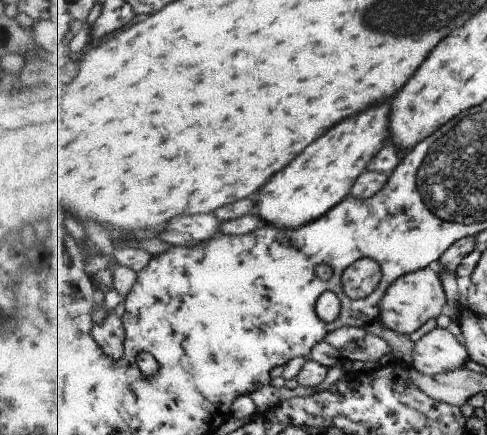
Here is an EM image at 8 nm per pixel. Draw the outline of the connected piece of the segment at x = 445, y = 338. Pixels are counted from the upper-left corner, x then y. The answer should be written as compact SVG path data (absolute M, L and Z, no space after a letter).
M435 327L414 344L411 365L433 376L465 368L469 359L470 352L454 328Z

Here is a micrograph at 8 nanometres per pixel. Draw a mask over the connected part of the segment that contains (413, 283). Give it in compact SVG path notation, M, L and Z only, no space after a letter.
M430 266L419 271L411 272L402 276L391 288L387 288L383 300L381 300L381 318L385 328L397 333L413 334L417 332L423 324L447 311L446 289L442 283L442 277L434 268Z

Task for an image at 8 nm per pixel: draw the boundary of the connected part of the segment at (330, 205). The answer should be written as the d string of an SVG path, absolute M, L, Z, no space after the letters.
M383 102L381 106L373 106L349 120L343 120L327 136L315 140L299 160L293 160L263 192L261 198L255 200L259 218L275 228L297 230L318 218L325 216L337 207L342 200L351 195L359 176L367 171L367 166L377 154L390 142L389 114L391 104Z

